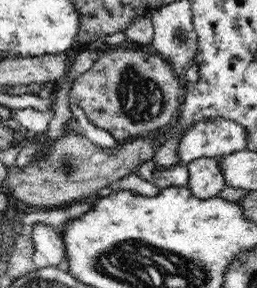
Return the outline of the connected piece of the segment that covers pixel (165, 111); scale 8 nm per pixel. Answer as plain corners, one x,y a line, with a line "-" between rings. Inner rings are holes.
110,48
73,82
68,95
89,120
107,130
117,141
163,132
179,113
179,88
169,64
149,48
127,50

